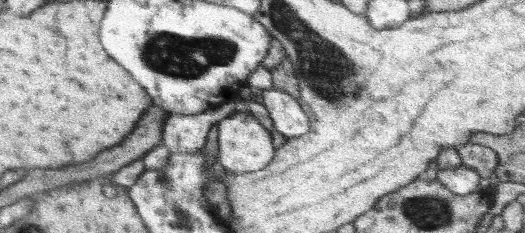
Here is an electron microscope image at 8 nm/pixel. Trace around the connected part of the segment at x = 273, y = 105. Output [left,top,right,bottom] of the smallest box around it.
[263,89,310,138]

